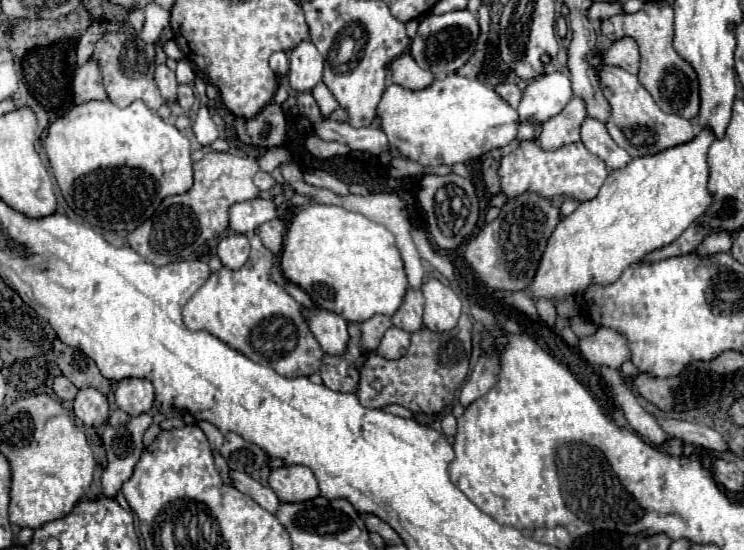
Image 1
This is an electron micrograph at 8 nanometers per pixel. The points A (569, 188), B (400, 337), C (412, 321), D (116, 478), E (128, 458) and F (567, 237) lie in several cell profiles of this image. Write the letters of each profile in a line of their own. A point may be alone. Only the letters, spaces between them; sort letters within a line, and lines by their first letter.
A
B
C
D E
F

